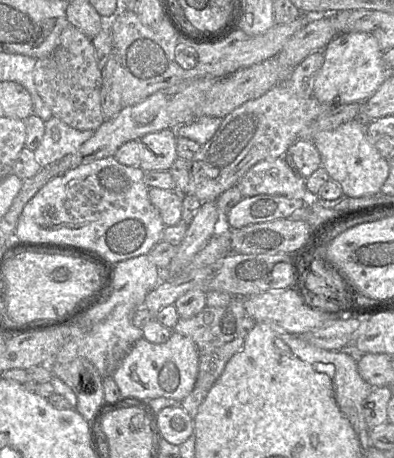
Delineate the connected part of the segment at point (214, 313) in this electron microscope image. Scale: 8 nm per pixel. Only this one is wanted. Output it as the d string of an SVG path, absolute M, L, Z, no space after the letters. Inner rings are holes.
M232 297L227 306L206 306L192 318L184 319L179 317L173 328L174 332L190 338L195 343L198 351L197 380L192 392L181 402L181 407L192 419L196 416L209 390L222 374L227 362L242 348L246 336L256 324L244 308L244 298L247 297Z

